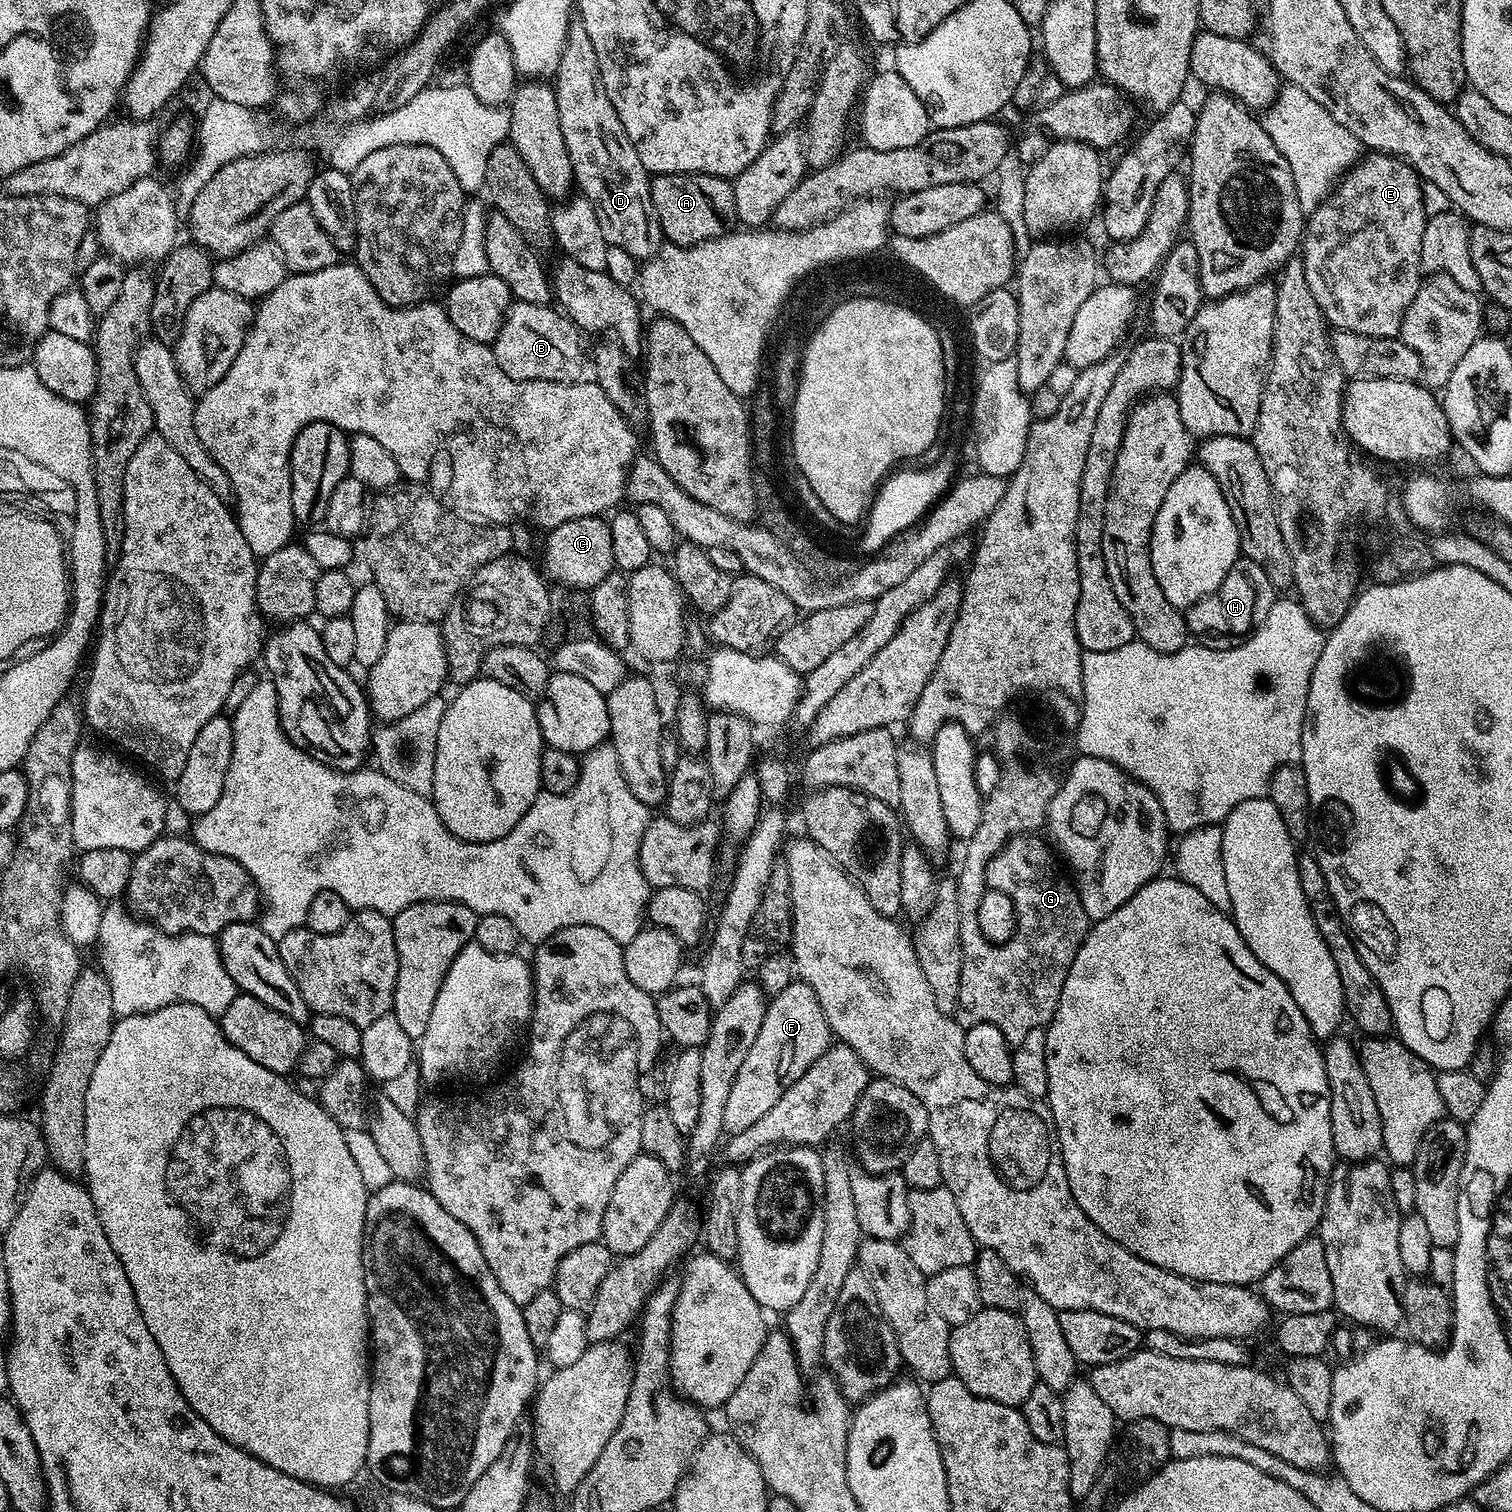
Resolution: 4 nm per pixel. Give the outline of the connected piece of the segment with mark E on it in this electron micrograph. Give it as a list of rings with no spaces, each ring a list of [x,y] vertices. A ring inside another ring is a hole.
[[[1369,151],[1340,177],[1328,199],[1307,217],[1302,241],[1306,283],[1310,286],[1310,294],[1314,294],[1314,302],[1318,302],[1324,319],[1333,329],[1378,338],[1400,335],[1402,318],[1420,289],[1422,234],[1428,217],[1428,211],[1424,209],[1424,184],[1419,173],[1397,156]]]

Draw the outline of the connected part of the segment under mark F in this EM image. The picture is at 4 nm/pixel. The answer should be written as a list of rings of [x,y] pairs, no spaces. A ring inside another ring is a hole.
[[[794,982],[786,986],[786,990],[775,993],[768,1001],[762,1030],[758,1030],[758,1038],[754,1038],[754,1046],[750,1046],[750,1054],[746,1054],[746,1062],[738,1066],[738,1078],[734,1078],[722,1117],[725,1133],[741,1132],[754,1126],[754,1122],[758,1122],[758,1118],[762,1118],[762,1114],[766,1114],[766,1110],[770,1110],[770,1106],[774,1106],[774,1102],[778,1102],[778,1098],[810,1070],[813,1062],[822,1058],[833,1040],[818,994],[814,994],[810,985]]]

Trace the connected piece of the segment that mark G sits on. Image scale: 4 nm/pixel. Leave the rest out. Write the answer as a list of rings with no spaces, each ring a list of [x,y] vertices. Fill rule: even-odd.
[[[1043,837],[1039,842],[1032,839],[1014,844],[1014,860],[1016,890],[1010,890],[1009,898],[1015,906],[1015,934],[1006,943],[1000,944],[1000,956],[968,956],[968,960],[962,960],[962,982],[958,986],[959,1023],[971,1026],[990,1022],[1002,1030],[1010,1046],[1022,1042],[1030,1030],[1044,1028],[1052,1021],[1062,998],[1062,986],[1066,986],[1066,974],[1070,974],[1070,966],[1074,962],[1074,954],[1078,954],[1078,946],[1082,946],[1092,925],[1082,907],[1075,883],[1053,847]]]

